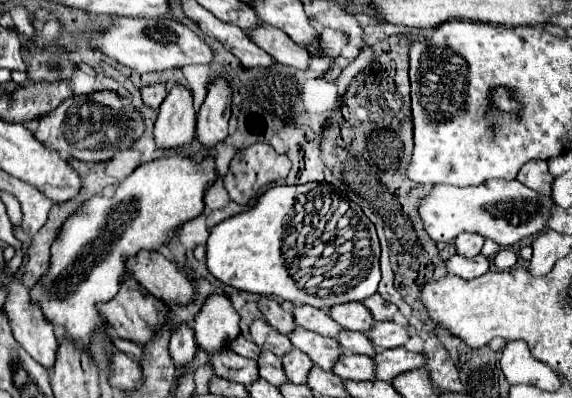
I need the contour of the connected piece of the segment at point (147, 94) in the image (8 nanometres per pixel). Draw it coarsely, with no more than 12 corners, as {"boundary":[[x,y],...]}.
{"boundary":[[163,84],[145,86],[141,90],[143,104],[153,110],[167,96]]}

